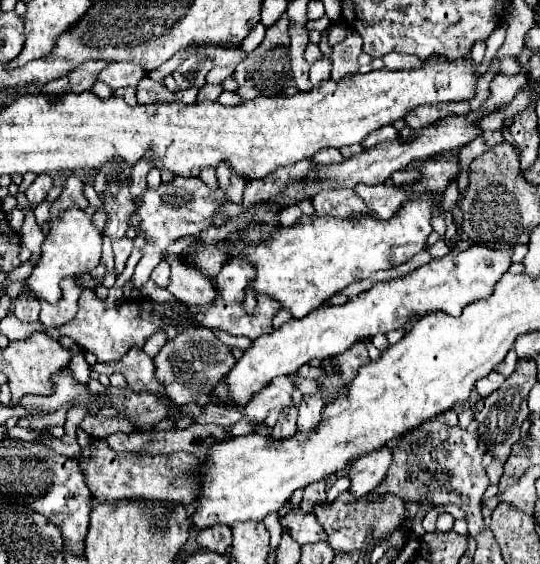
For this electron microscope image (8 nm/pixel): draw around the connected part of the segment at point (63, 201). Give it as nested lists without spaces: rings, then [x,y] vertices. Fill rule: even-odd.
[[[69,176],[65,186],[63,186],[63,194],[59,196],[57,202],[51,204],[51,216],[49,220],[57,220],[57,216],[65,210],[65,208],[71,208],[71,206],[79,206],[81,210],[85,210],[89,206],[85,194],[83,194],[83,180],[79,176]]]

